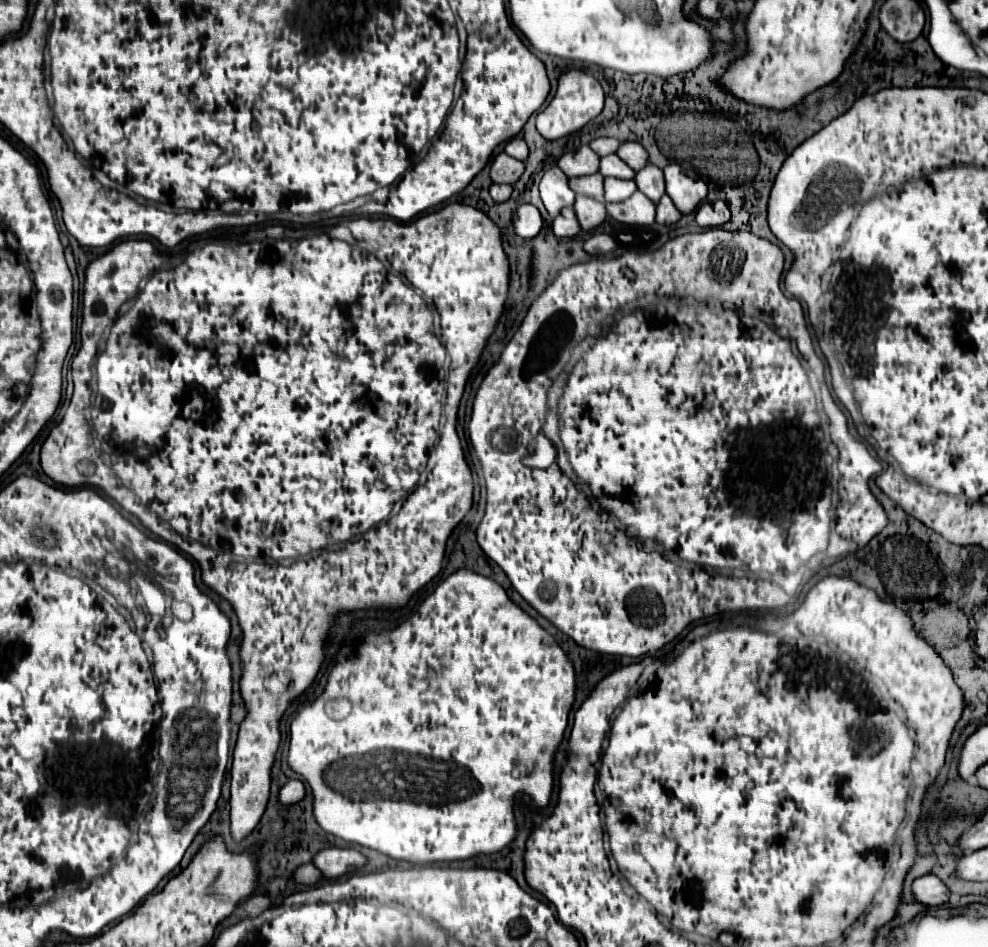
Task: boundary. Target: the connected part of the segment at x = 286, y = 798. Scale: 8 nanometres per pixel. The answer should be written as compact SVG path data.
M290 780L282 790L280 790L280 802L282 804L296 804L306 796L306 788L300 780Z

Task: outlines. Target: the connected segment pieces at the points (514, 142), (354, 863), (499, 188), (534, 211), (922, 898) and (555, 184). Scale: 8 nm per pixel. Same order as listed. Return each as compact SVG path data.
M512 138L506 144L504 152L510 154L510 156L514 156L514 158L518 158L518 160L526 160L528 158L528 146L526 146L526 142L522 138Z
M326 848L314 856L314 866L324 874L324 878L352 874L360 870L366 862L366 856L362 856L354 848Z
M492 184L490 186L490 196L496 202L506 202L510 198L510 194L512 194L512 186L510 184Z
M522 204L514 214L514 228L516 234L522 238L534 238L542 230L542 224L544 220L538 208L532 204Z
M924 876L918 878L912 886L914 896L918 898L918 902L926 904L926 906L942 906L950 900L950 890L946 888L946 884L938 878L938 876Z
M554 166L542 176L540 198L552 218L556 214L560 214L562 208L574 204L574 192L568 186L568 176L564 176L564 172L560 168Z

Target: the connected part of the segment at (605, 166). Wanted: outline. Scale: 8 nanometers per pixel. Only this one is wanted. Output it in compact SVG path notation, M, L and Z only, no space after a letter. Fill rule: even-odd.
M610 154L610 156L604 156L600 160L600 174L602 176L614 176L614 178L634 178L634 172L632 168L616 154Z

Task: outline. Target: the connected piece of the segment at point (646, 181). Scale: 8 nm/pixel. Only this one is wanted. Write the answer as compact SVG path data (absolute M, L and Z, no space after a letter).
M648 164L646 168L642 168L642 170L636 174L634 182L638 184L638 190L644 192L654 204L666 194L666 192L664 192L664 174L662 174L662 170L660 170L658 166Z

